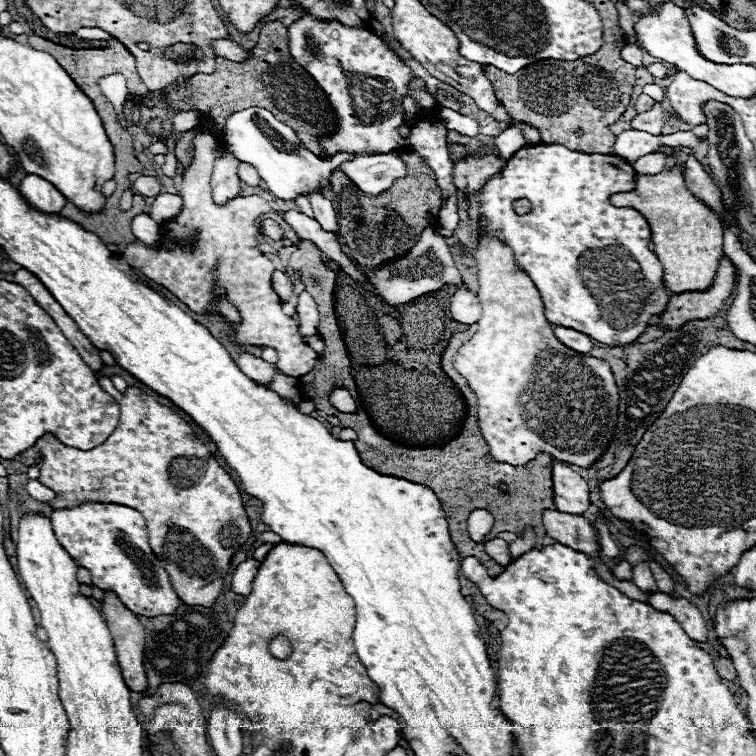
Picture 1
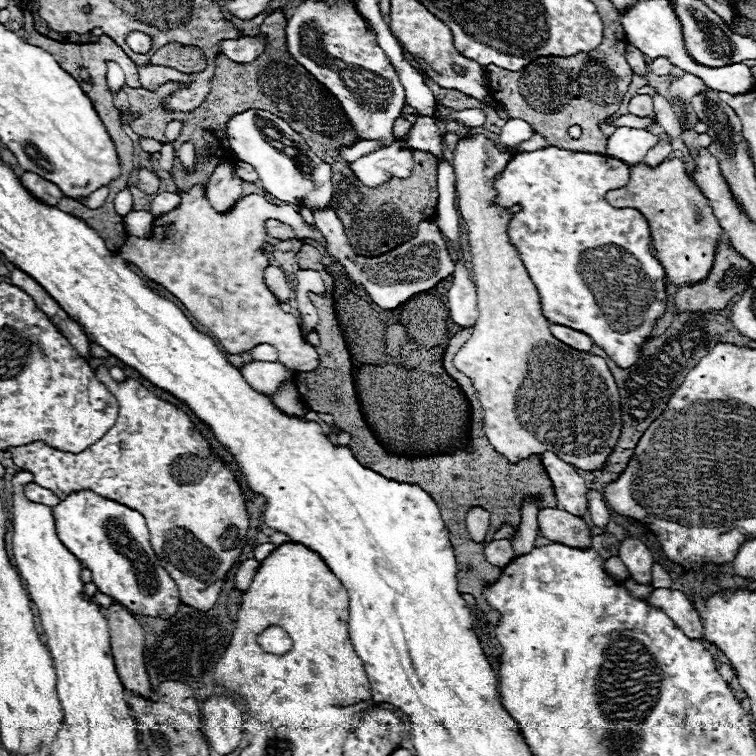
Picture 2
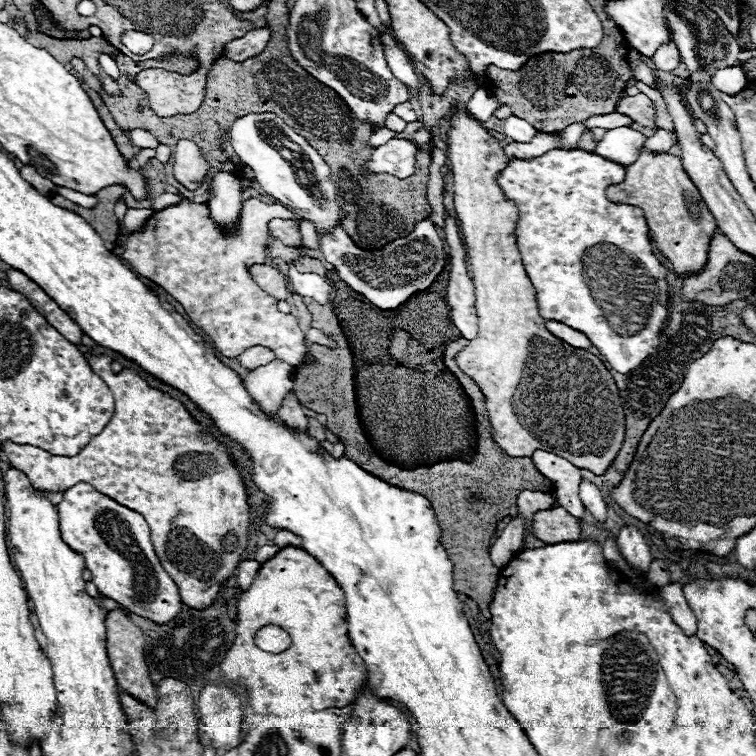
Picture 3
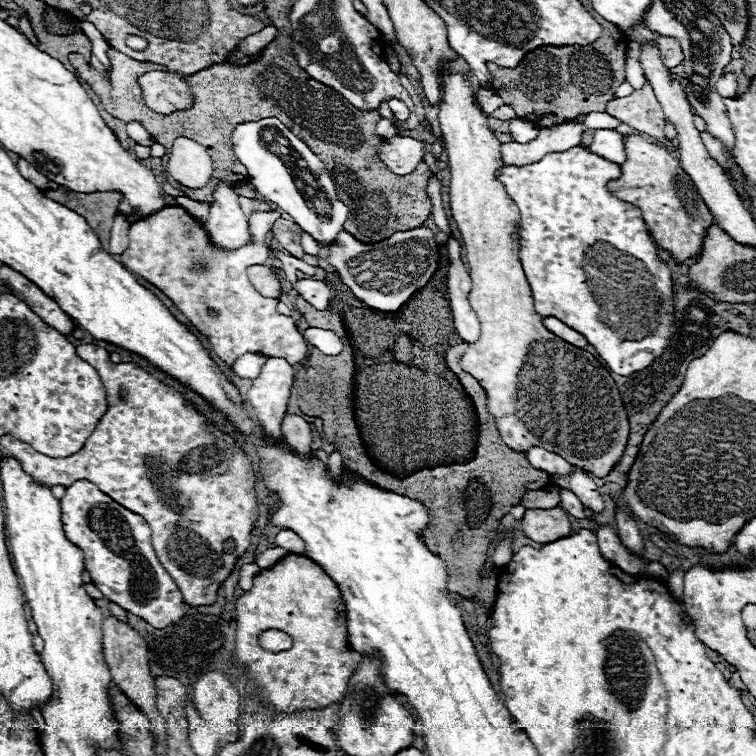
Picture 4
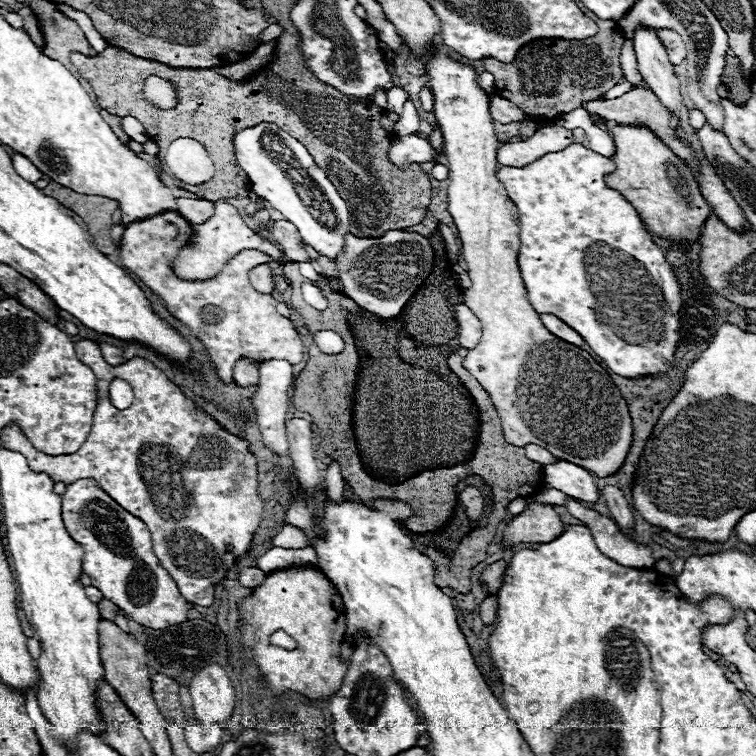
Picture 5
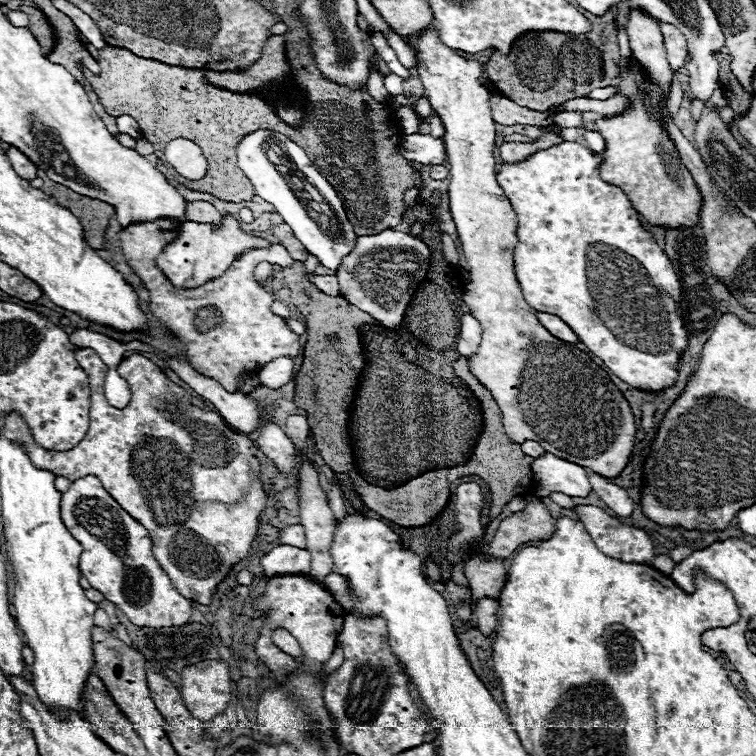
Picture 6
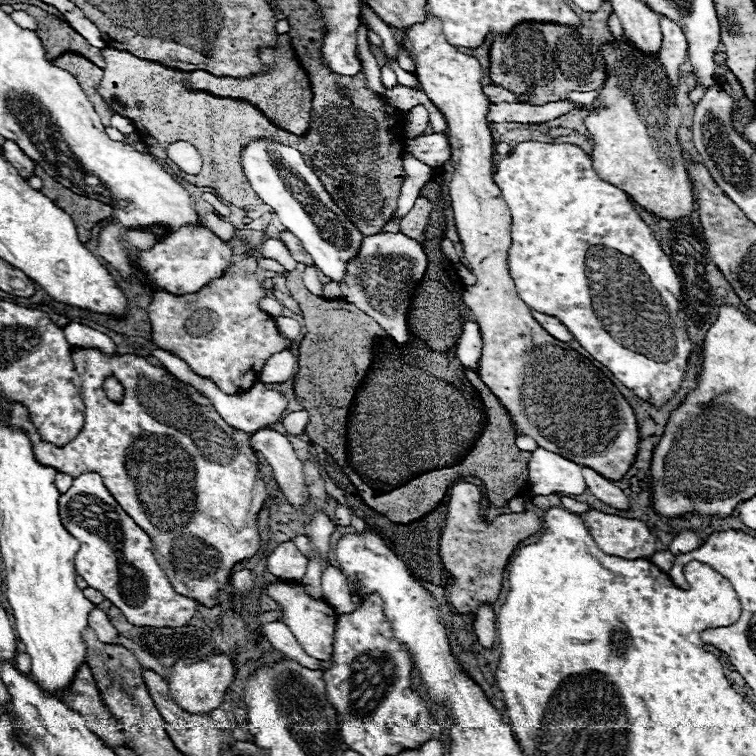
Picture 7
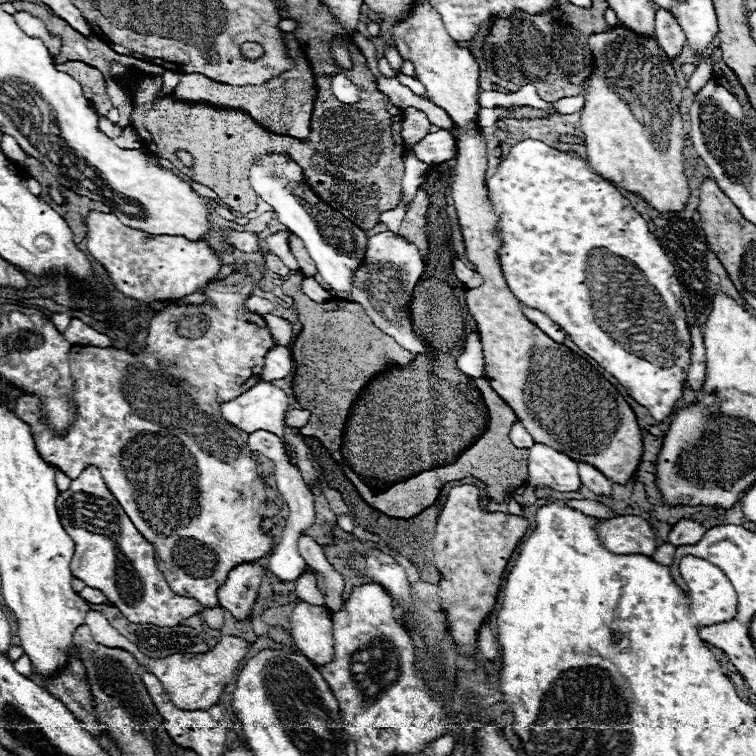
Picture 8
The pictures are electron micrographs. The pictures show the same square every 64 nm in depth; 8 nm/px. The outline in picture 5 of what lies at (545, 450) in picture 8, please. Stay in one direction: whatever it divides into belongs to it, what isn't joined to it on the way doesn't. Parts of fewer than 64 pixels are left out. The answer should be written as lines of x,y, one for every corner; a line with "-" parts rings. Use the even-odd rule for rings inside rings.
562,460
560,464
548,464
542,468
544,484
542,488
556,488
564,494
584,500
584,502
598,502
600,492
592,480
592,474
572,462

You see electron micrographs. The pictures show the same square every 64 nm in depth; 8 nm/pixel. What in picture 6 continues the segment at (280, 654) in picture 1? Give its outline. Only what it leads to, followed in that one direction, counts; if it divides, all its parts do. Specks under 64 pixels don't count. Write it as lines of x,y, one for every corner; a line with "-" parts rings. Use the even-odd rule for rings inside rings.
276,628
272,633
271,639
273,643
279,647
280,650
284,650
286,654
290,654
290,656
294,656
294,658
300,658
300,656
302,656
302,650
300,650
298,642
296,642
294,636
286,632
284,628

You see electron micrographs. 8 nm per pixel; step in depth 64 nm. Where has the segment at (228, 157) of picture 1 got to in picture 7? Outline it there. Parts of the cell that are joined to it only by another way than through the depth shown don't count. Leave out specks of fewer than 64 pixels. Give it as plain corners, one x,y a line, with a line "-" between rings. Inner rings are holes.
182,226
178,232
166,236
152,250
140,254
142,266
150,272
152,280
172,294
188,294
198,292
204,284
214,278
220,278
232,262
232,246
230,240
220,240
206,226

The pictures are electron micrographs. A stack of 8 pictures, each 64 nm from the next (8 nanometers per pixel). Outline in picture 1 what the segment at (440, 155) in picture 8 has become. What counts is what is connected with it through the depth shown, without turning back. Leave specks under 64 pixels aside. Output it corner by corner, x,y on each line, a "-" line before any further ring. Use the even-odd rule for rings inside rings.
396,152
376,156
356,156
340,164
340,170
368,196
378,196
390,188
396,178
406,176
406,166

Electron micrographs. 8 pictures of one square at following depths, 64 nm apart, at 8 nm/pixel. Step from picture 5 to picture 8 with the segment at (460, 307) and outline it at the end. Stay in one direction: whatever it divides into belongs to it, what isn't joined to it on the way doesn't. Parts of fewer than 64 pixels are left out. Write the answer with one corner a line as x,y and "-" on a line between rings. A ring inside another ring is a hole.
468,330
462,354
458,356
458,368
470,376
470,378
482,378
484,376
484,354
482,354
482,342
476,330

